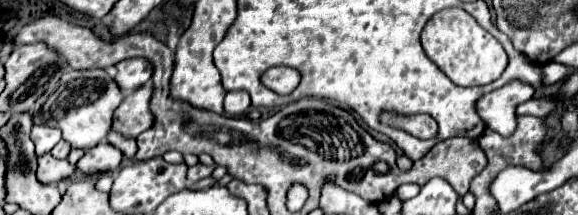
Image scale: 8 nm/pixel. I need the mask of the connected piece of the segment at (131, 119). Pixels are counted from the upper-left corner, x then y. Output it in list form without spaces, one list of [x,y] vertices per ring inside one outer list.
[[[147,83],[145,87],[139,87],[129,97],[125,97],[113,115],[113,131],[125,137],[137,137],[139,133],[151,129],[155,119],[149,109],[151,97],[153,97],[151,83]]]

